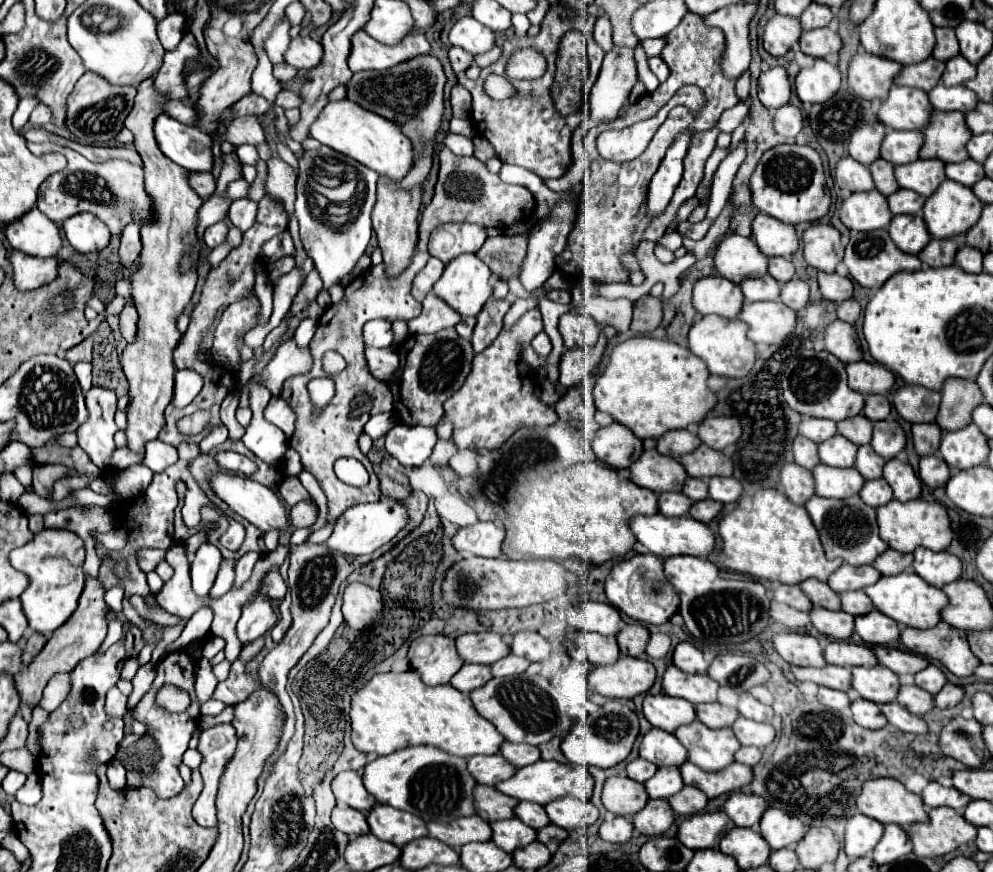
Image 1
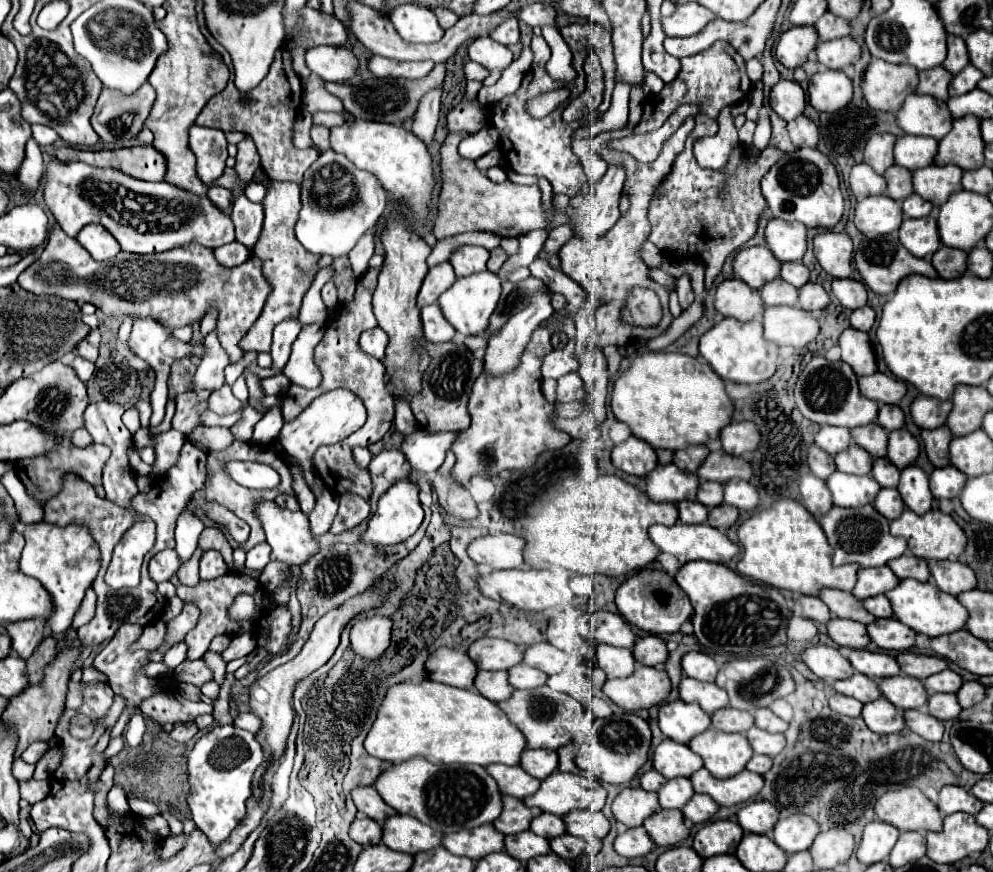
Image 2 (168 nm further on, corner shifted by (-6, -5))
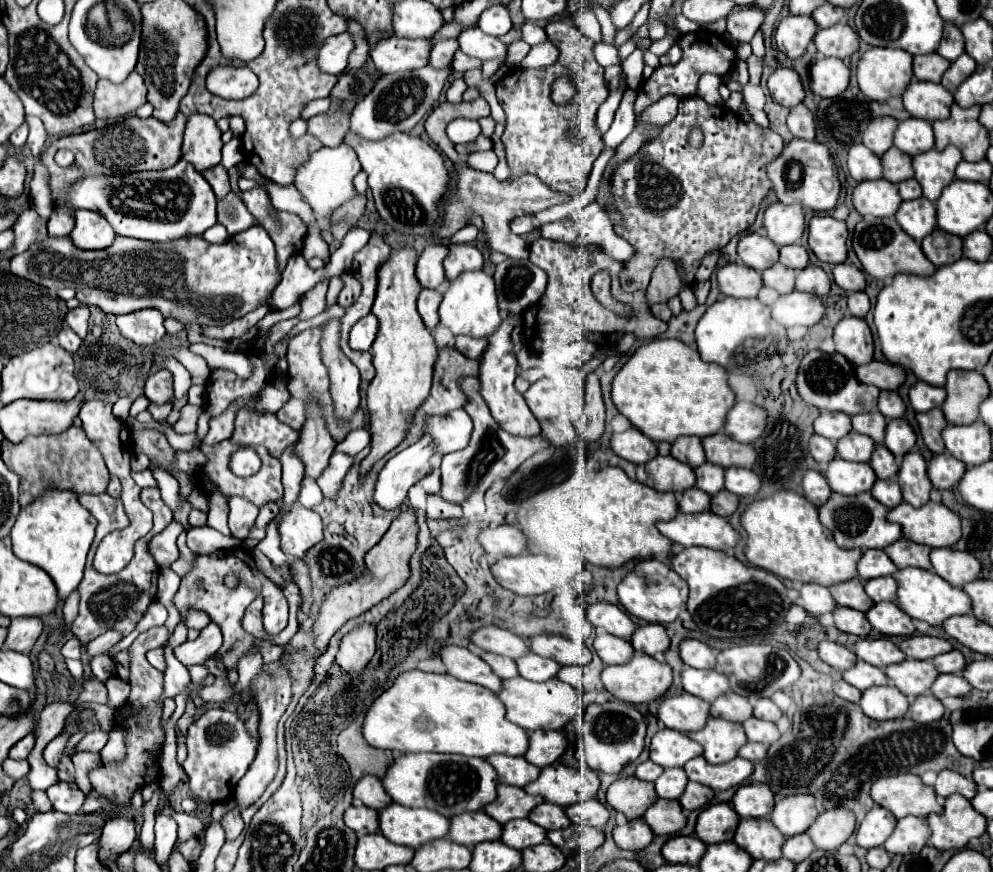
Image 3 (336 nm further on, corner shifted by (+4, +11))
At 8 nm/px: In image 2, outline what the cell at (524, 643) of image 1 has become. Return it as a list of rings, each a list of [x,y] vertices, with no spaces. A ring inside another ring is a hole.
[[[540,642],[540,644],[532,644],[524,652],[524,662],[546,674],[556,674],[564,668],[566,654],[548,642]]]

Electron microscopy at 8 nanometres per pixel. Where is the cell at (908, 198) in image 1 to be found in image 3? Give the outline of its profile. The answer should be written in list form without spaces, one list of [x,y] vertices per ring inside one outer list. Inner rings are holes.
[[[914,178],[900,182],[898,184],[898,192],[900,192],[902,200],[914,200],[914,198],[922,196],[922,188],[920,188],[920,184]]]

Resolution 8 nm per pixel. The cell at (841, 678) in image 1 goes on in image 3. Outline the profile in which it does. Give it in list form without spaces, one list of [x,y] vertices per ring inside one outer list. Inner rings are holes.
[[[858,660],[852,668],[844,670],[842,672],[842,678],[844,682],[856,686],[858,690],[864,690],[864,688],[870,688],[870,686],[882,686],[882,684],[888,684],[888,678],[884,676],[884,672],[864,660]]]

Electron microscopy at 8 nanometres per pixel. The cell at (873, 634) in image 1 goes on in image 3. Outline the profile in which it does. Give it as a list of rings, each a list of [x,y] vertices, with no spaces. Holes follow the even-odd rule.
[[[878,602],[866,612],[872,628],[886,636],[910,636],[914,632],[912,618],[900,612],[896,602]]]

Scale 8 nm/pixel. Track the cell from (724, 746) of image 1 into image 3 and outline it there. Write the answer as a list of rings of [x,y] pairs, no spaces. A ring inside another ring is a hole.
[[[710,718],[702,730],[688,732],[688,738],[704,746],[704,758],[710,764],[724,764],[736,758],[738,750],[748,742],[742,724],[722,718]]]

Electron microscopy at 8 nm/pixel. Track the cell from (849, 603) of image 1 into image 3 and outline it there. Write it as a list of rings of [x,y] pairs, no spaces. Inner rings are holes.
[[[892,576],[888,578],[872,578],[864,584],[866,594],[870,596],[872,602],[882,602],[882,600],[896,600],[896,582]]]

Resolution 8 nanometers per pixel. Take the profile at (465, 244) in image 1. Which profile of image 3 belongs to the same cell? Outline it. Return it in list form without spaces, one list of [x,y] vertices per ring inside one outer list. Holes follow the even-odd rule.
[[[450,244],[448,248],[450,248],[450,252],[444,258],[444,270],[446,270],[448,280],[456,278],[460,272],[482,268],[484,258],[476,246],[472,246],[472,244]]]

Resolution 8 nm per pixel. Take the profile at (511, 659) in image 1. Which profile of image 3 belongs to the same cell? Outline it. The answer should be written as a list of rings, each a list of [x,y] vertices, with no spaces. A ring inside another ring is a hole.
[[[532,652],[520,656],[514,660],[518,666],[518,674],[526,680],[534,680],[534,682],[544,682],[556,676],[556,672],[560,670],[560,666],[554,660],[536,656]]]

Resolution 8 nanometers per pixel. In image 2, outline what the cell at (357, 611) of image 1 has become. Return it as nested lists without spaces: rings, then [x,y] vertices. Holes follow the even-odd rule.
[[[372,616],[364,620],[354,620],[350,630],[350,642],[356,656],[366,660],[376,660],[390,646],[392,620],[384,616]]]

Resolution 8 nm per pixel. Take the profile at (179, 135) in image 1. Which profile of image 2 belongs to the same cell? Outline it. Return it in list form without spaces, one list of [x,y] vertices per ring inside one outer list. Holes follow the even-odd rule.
[[[196,124],[190,128],[190,150],[196,154],[196,172],[204,184],[212,184],[222,176],[228,158],[226,144],[222,130]]]

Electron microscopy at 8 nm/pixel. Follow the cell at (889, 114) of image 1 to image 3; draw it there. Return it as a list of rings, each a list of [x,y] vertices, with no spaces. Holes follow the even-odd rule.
[[[912,80],[904,94],[904,108],[908,110],[910,116],[922,118],[928,122],[944,120],[950,116],[950,106],[952,106],[952,94],[944,90],[940,84],[934,82],[920,82]]]

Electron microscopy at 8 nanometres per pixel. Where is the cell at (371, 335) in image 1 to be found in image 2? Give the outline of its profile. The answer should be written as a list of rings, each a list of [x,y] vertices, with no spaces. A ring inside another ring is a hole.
[[[380,328],[366,330],[366,332],[362,332],[362,336],[360,336],[360,348],[362,348],[366,354],[378,358],[378,360],[384,358],[386,344],[388,344],[388,336],[386,336],[386,332],[380,330]]]

